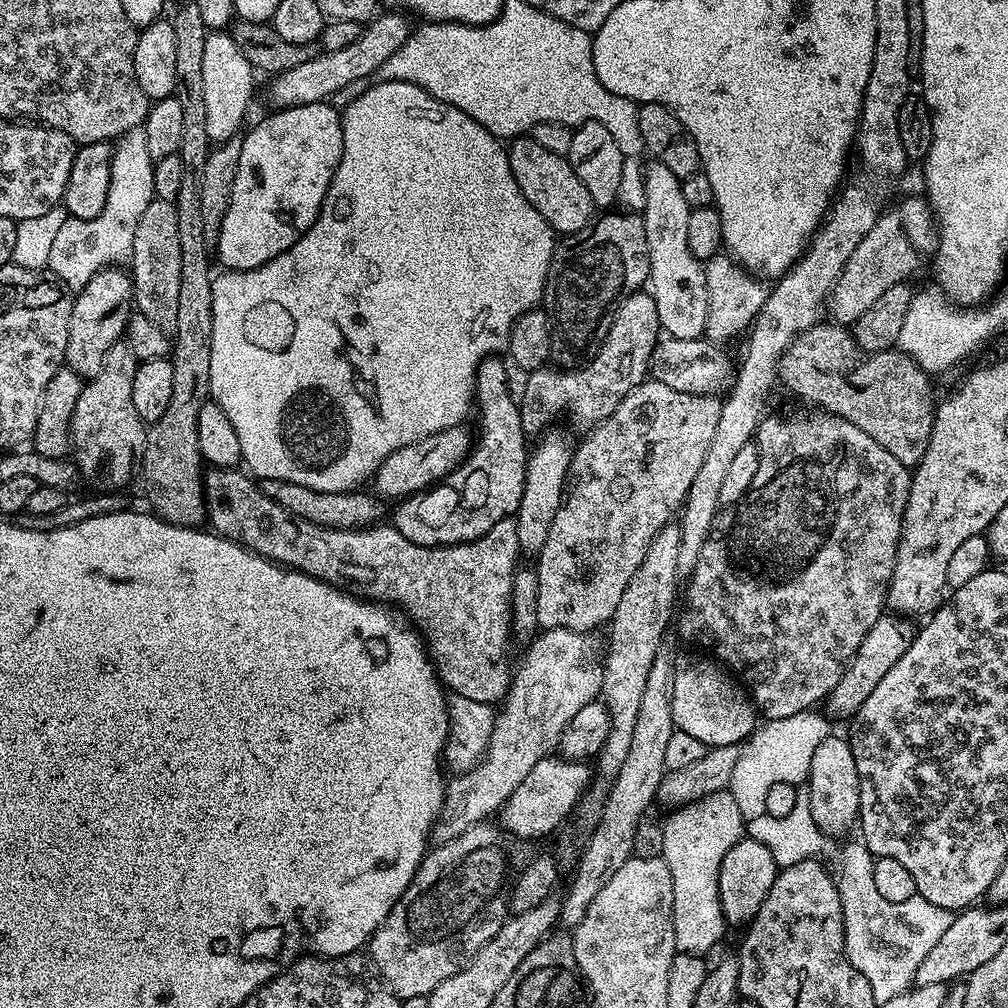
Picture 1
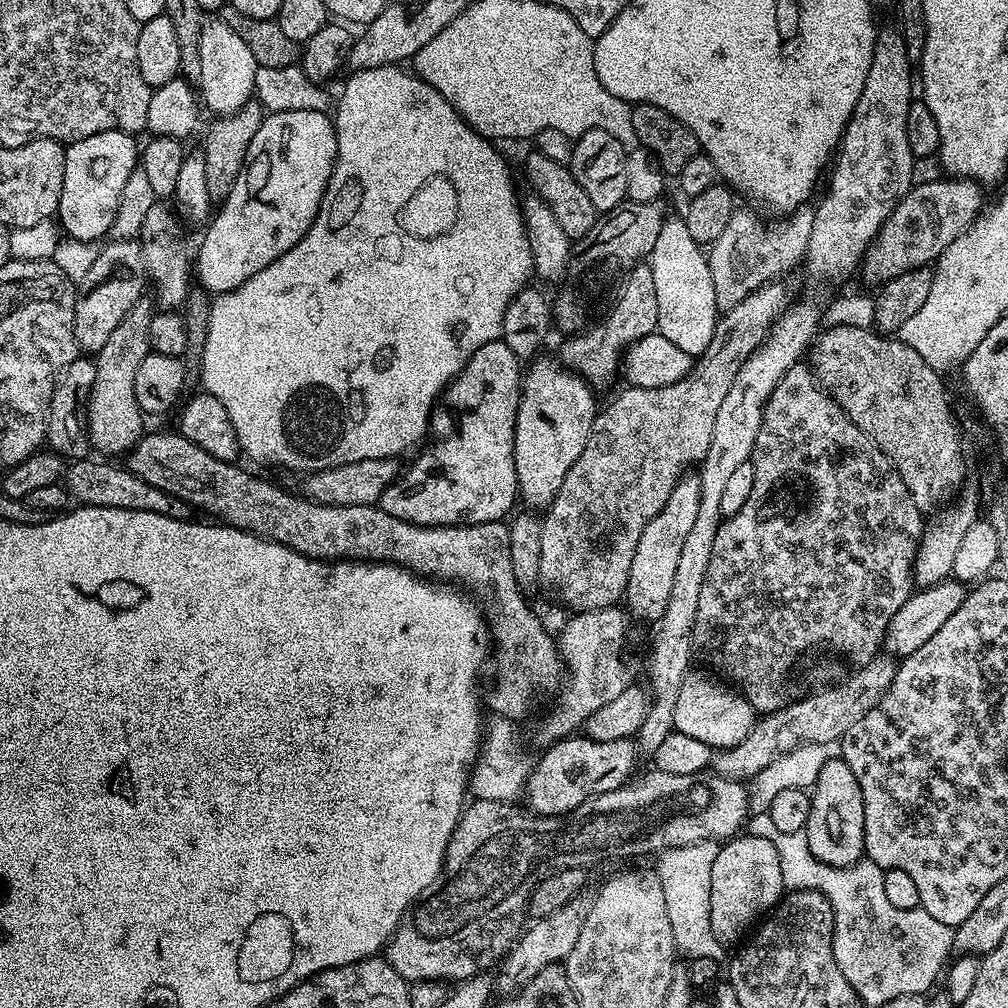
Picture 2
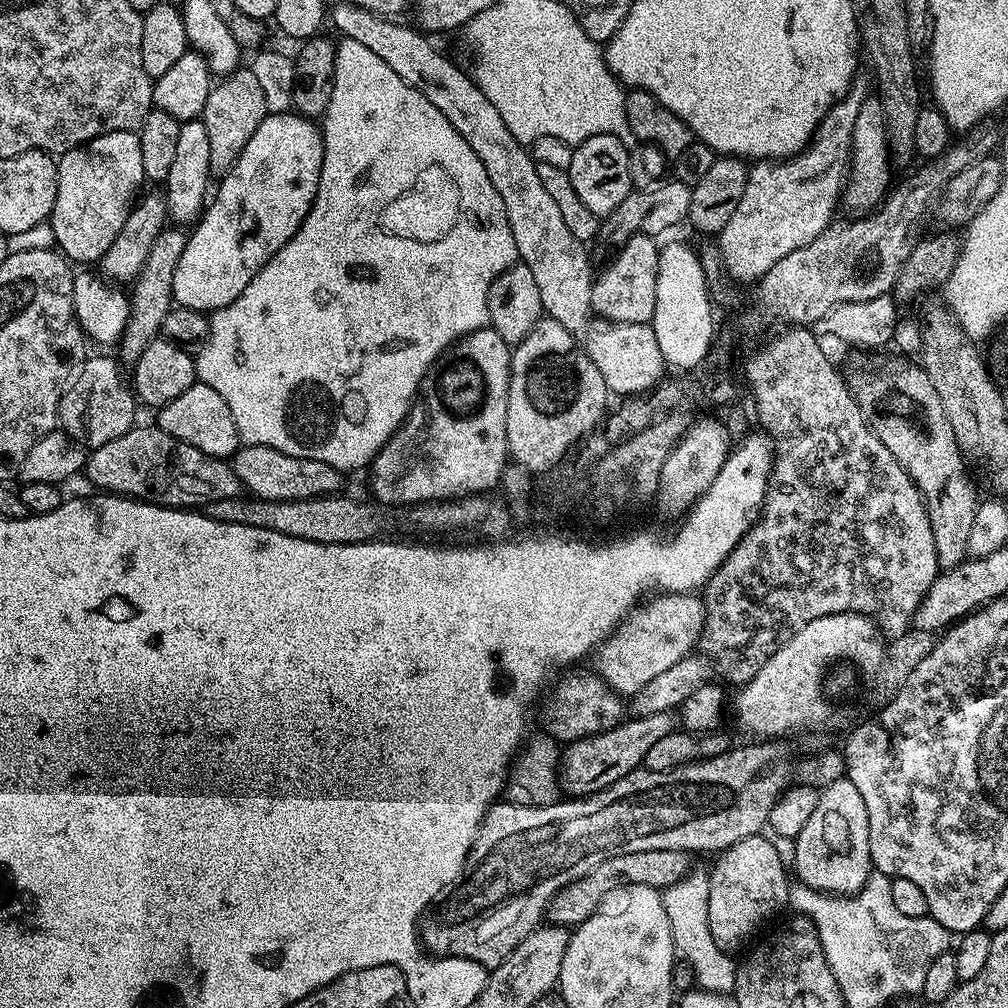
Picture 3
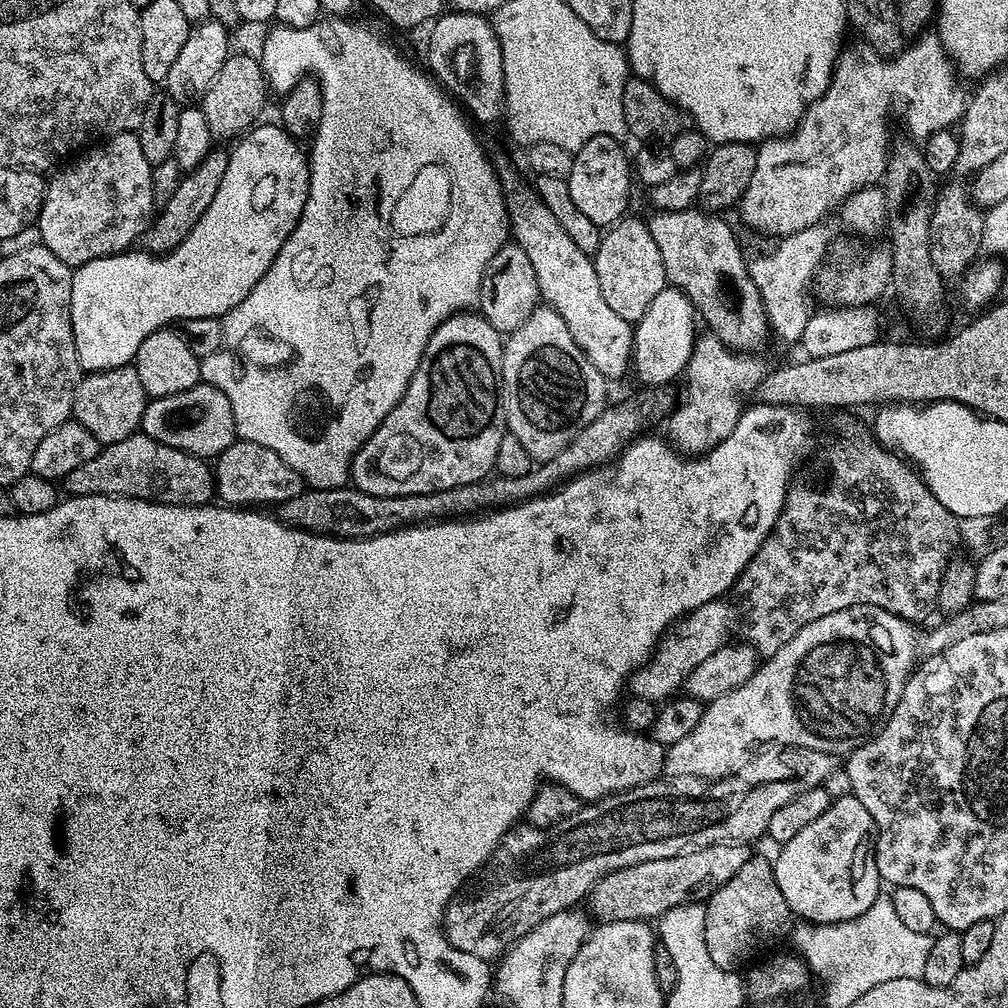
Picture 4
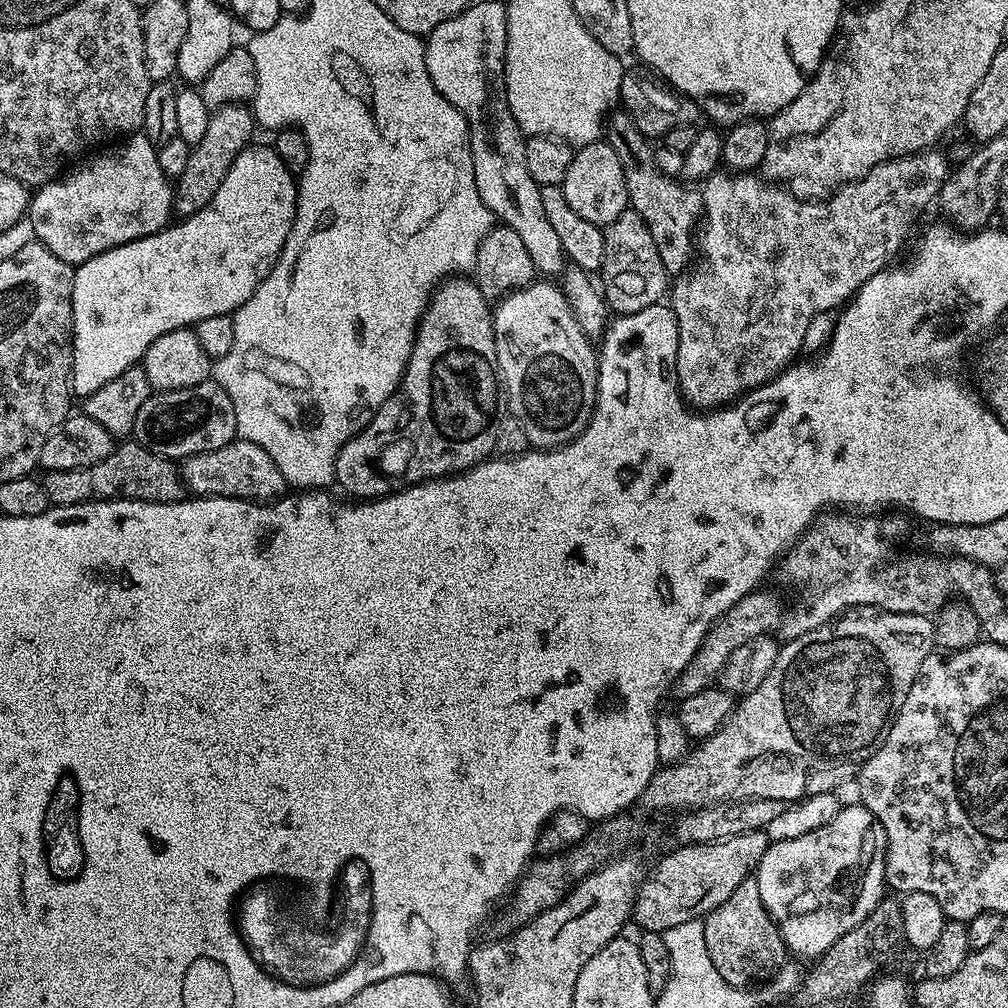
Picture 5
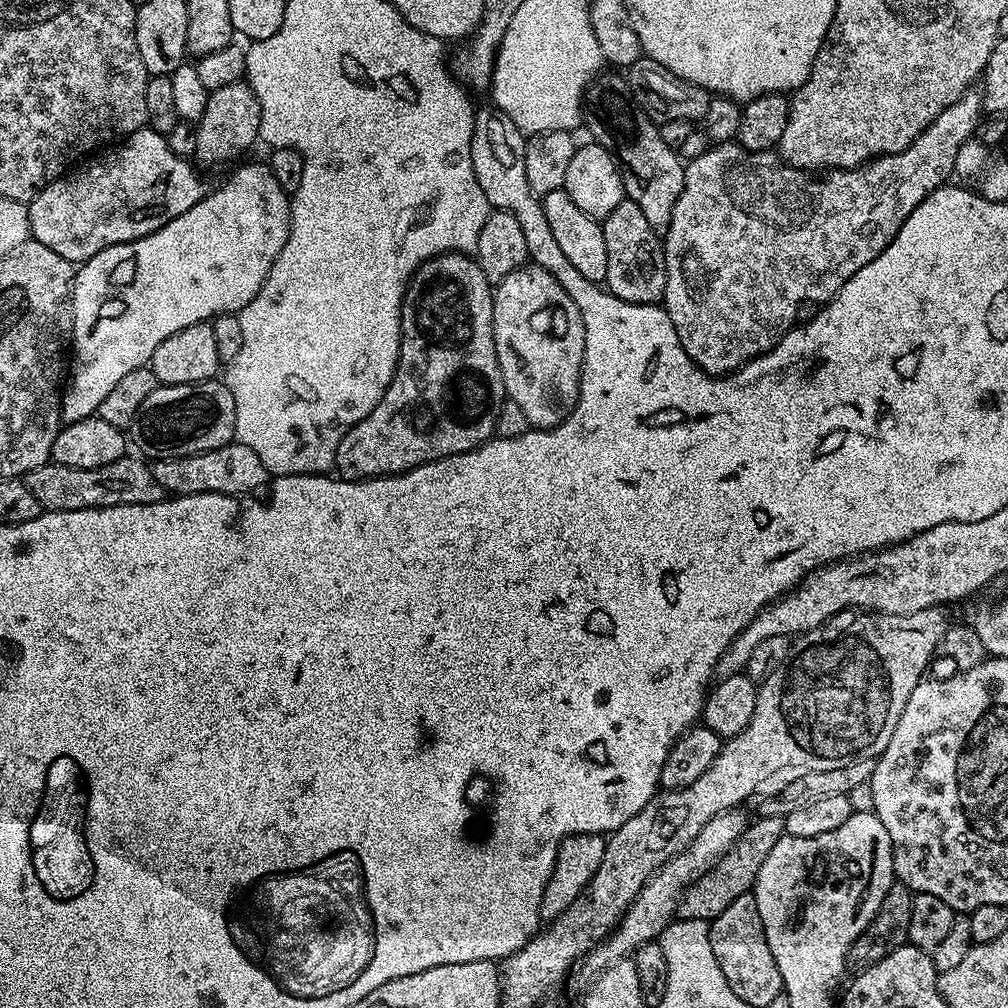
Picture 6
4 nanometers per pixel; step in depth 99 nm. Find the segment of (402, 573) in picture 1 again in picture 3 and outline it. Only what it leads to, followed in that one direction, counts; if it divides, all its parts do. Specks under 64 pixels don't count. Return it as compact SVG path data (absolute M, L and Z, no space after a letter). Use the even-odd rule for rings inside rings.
M134 426L126 434L122 434L122 438L113 438L106 442L106 446L98 446L87 453L83 475L88 476L94 487L100 488L96 490L165 506L200 506L210 500L241 495L240 480L227 459L202 454L202 450L194 450L194 446L166 434L166 430L158 426L140 427ZM565 671L551 685L550 691L539 705L540 720L544 723L543 731L557 742L581 740L593 736L595 732L616 728L626 719L625 697L614 691L600 676L596 675L595 671L576 671Z

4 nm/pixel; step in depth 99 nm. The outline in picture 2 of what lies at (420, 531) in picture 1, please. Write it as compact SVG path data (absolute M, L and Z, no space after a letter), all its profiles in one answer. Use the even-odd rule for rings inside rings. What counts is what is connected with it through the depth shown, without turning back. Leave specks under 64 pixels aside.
M503 338L494 342L486 342L486 346L478 346L474 354L464 363L464 369L453 378L451 385L440 394L436 401L430 421L431 439L436 439L429 448L421 447L412 465L403 469L402 475L381 494L378 506L386 510L386 514L394 514L394 518L404 518L406 522L414 522L418 526L450 526L451 524L481 524L491 520L504 520L513 511L515 504L518 504L518 489L516 487L516 471L514 470L514 426L516 425L516 411L520 401L520 386L522 383L522 360L521 357L506 346Z

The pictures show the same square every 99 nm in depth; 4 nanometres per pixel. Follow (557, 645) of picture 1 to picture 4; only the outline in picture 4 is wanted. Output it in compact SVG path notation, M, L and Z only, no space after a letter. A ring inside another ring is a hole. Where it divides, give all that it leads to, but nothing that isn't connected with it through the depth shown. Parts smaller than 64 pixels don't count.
M724 598L711 600L675 621L660 639L656 651L652 653L648 663L643 664L641 668L632 673L630 677L631 695L653 702L667 701L683 685L684 679L692 673L694 666L706 662L706 658L710 658L710 654L714 654L714 650L729 643L731 636L728 635L732 632L734 608L731 603L728 605L726 601L727 599Z

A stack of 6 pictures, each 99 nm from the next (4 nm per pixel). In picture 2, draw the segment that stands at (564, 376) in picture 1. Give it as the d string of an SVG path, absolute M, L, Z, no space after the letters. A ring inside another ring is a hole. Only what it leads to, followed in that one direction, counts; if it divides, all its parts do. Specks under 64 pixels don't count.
M640 262L624 277L618 288L618 295L611 301L606 315L583 332L569 335L565 339L568 341L558 351L558 359L563 367L576 372L593 389L608 388L612 379L621 371L622 357L628 348L657 329L658 294L654 294L652 265Z

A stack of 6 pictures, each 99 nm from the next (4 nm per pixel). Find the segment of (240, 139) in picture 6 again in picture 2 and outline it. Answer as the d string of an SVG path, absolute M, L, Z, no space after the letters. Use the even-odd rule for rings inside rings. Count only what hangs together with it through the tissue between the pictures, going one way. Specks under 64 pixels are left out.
M142 298L130 306L126 318L118 322L114 334L110 334L106 346L95 357L96 378L88 399L88 439L91 447L105 452L105 457L123 457L145 435L146 417L140 411L138 398L134 398L134 377L142 358L150 351L150 322L154 315L151 299Z

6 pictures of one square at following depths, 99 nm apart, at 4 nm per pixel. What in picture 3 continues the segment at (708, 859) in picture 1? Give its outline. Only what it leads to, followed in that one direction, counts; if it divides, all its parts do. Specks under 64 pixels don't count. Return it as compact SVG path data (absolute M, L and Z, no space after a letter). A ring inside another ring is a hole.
M689 871L678 882L663 889L666 918L670 918L670 934L674 934L676 951L690 962L696 975L696 984L706 992L731 993L736 987L737 961L714 943L710 935L710 886L708 872Z

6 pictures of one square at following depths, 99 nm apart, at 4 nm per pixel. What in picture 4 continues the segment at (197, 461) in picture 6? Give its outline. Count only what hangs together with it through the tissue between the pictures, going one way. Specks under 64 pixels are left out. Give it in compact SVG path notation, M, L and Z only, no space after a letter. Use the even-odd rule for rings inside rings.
M237 438L222 454L214 460L214 492L221 496L228 506L279 506L290 498L302 494L306 490L303 478L274 450L266 450L266 446L258 446L258 442L246 442Z

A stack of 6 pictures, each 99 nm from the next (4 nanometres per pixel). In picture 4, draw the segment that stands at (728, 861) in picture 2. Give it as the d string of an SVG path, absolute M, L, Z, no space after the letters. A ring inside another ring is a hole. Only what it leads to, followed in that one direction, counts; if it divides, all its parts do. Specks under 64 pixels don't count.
M756 854L749 855L748 861L728 882L714 889L707 897L704 909L706 950L710 958L714 958L714 966L727 972L736 972L755 961L756 952L762 951L771 940L778 939L784 923L790 920L782 890L778 890L778 882L774 882L771 863Z

